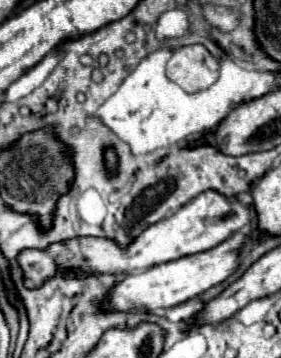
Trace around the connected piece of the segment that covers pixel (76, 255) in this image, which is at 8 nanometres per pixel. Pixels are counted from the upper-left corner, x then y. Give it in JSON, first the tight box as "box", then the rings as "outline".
{"box":[18,192,250,288],"outline":[[[202,192],[196,196],[190,204],[182,206],[178,212],[170,214],[168,218],[148,226],[144,232],[140,232],[136,238],[128,242],[126,248],[120,248],[116,240],[112,238],[94,238],[94,236],[78,236],[70,238],[66,242],[50,244],[46,250],[26,248],[18,254],[18,264],[24,272],[24,286],[26,288],[38,288],[46,280],[50,280],[58,270],[64,274],[72,272],[76,278],[86,278],[90,274],[120,274],[120,272],[140,272],[146,268],[152,268],[156,264],[164,264],[170,260],[178,260],[182,256],[204,252],[206,248],[214,248],[214,244],[220,244],[250,222],[250,210],[242,204],[234,202],[230,204],[230,198],[218,196],[218,192]]]}

